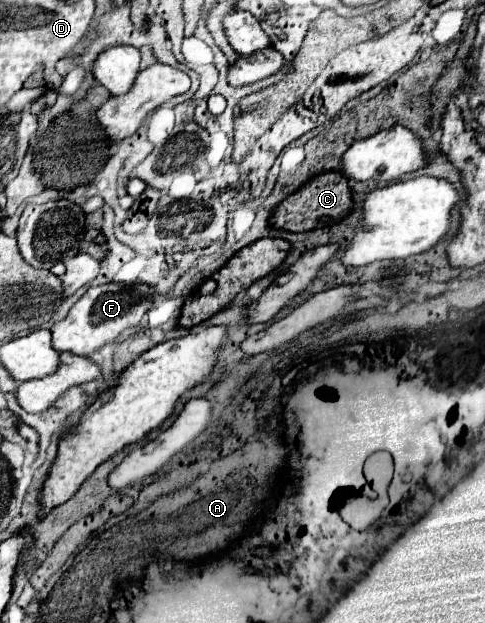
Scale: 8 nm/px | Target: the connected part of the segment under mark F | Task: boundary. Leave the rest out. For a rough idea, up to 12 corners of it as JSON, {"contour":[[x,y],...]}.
{"contour":[[149,285],[89,287],[51,327],[53,347],[91,355],[139,325]]}

